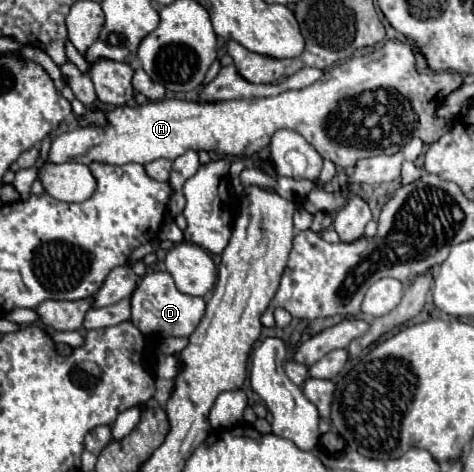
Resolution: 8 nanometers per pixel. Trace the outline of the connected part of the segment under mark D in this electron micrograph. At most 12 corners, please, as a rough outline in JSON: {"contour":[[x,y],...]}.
{"contour":[[149,273],[131,295],[147,337],[189,337],[205,301]]}

